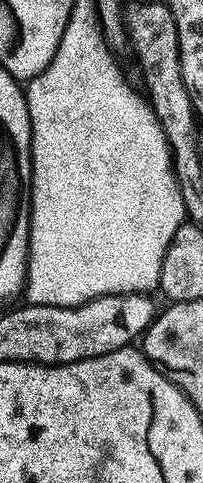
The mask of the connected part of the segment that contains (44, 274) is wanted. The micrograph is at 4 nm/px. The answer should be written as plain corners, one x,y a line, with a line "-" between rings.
75,93
71,113
59,117
55,157
51,157
55,165
47,169
47,177
43,161
39,173
31,170
31,243
25,282
30,304
69,309
113,293
147,295
158,290
165,251
177,227
184,224
185,210
167,136
159,137
159,145
151,145
147,121
139,121
135,113
139,113
135,101
123,101
119,93

